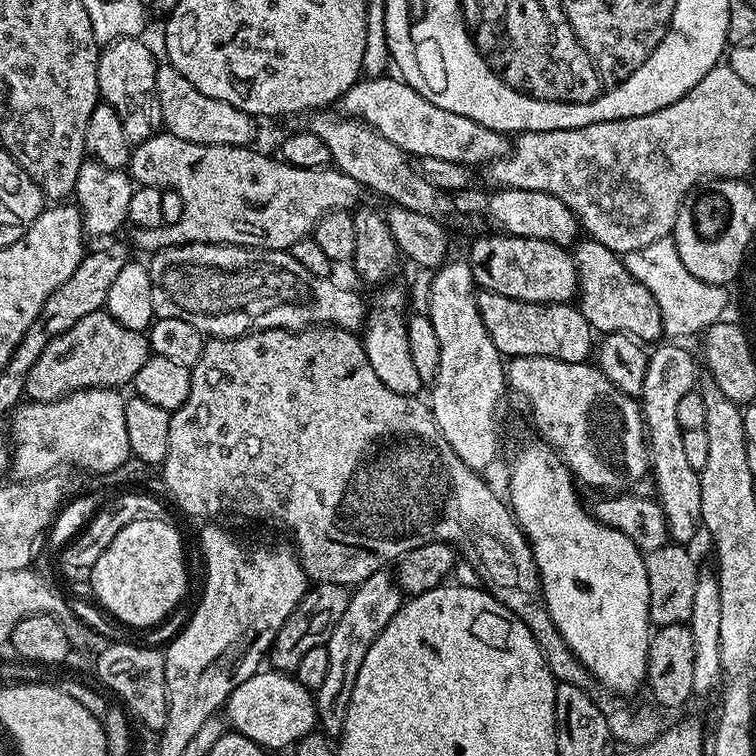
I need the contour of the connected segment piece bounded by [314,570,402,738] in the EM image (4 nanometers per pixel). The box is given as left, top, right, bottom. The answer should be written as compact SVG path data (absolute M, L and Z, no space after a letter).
M381 570L370 574L363 584L355 585L348 597L348 605L338 618L338 626L334 626L334 634L324 644L327 655L326 678L322 686L314 689L316 697L316 718L318 728L325 737L339 738L346 726L346 710L350 710L350 694L354 694L354 682L358 682L358 670L362 670L362 662L370 646L374 646L374 638L386 630L390 618L398 614L402 603L402 592L397 587L393 573Z

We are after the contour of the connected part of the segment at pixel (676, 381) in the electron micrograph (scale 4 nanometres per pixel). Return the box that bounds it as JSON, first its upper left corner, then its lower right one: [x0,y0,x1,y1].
[638,342,698,441]

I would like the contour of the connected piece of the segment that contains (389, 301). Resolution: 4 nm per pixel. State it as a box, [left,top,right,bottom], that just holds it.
[362,286,422,397]

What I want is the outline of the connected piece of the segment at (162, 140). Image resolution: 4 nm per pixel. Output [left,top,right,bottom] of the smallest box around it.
[126,130,362,254]

